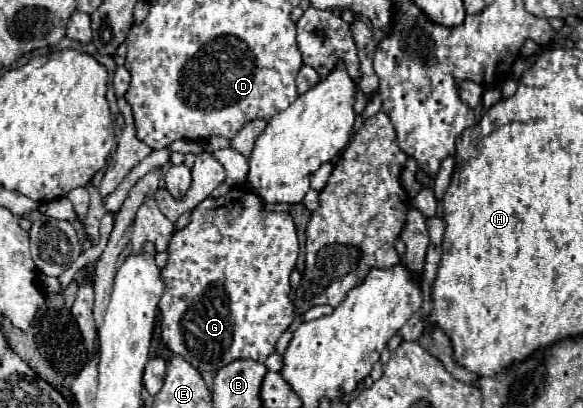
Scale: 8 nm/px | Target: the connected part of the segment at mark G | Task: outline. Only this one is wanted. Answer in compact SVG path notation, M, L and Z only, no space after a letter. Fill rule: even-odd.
M233 187L223 197L201 201L191 211L189 225L173 233L167 253L167 265L161 269L165 293L159 301L165 345L199 371L219 371L235 359L265 363L281 333L295 319L289 275L297 261L299 241L293 217L287 211L267 211L253 191Z

